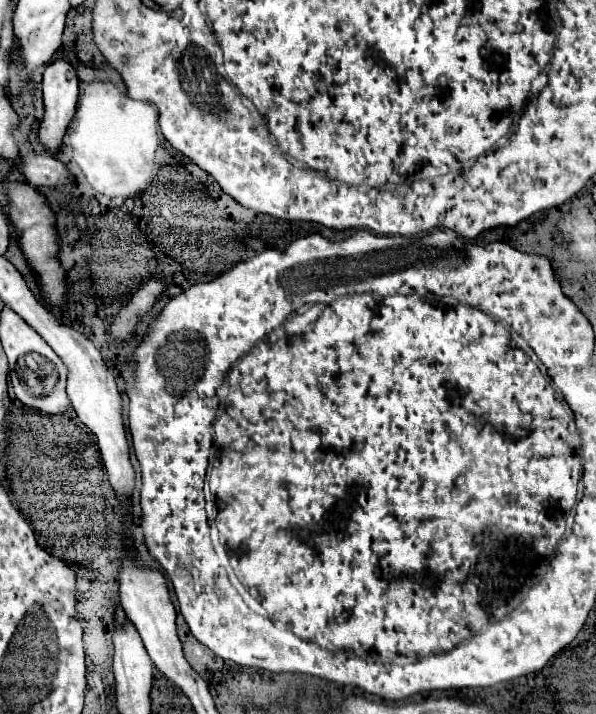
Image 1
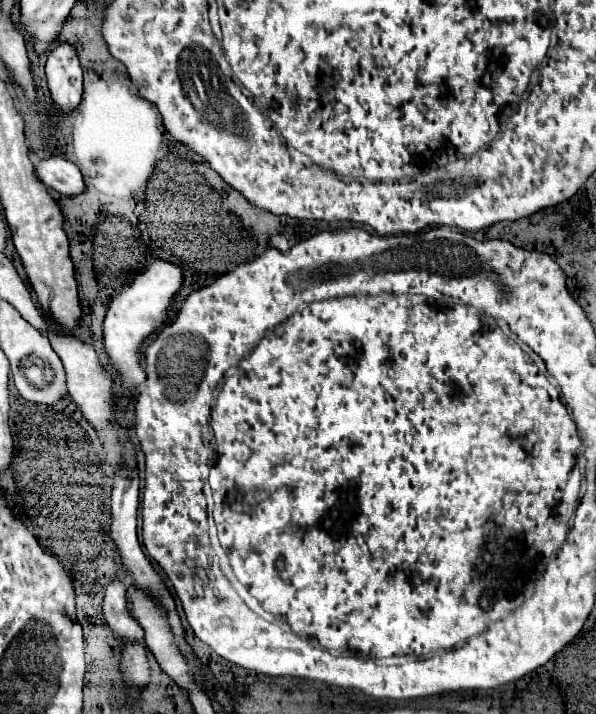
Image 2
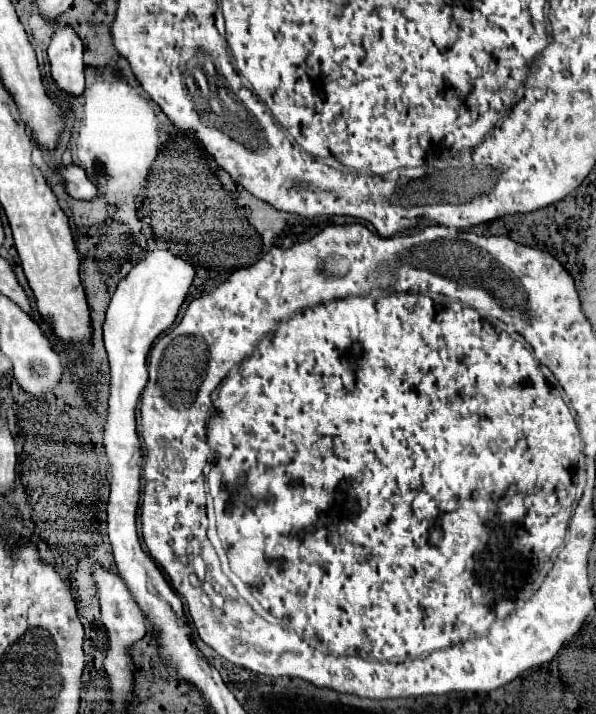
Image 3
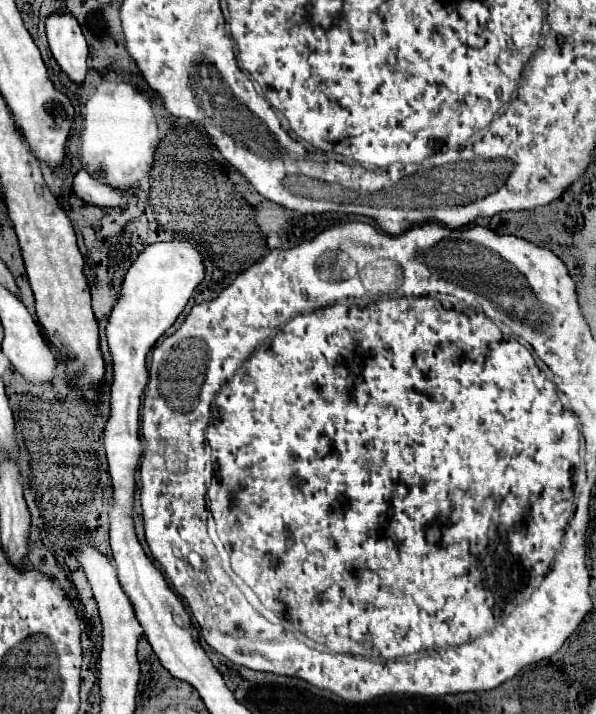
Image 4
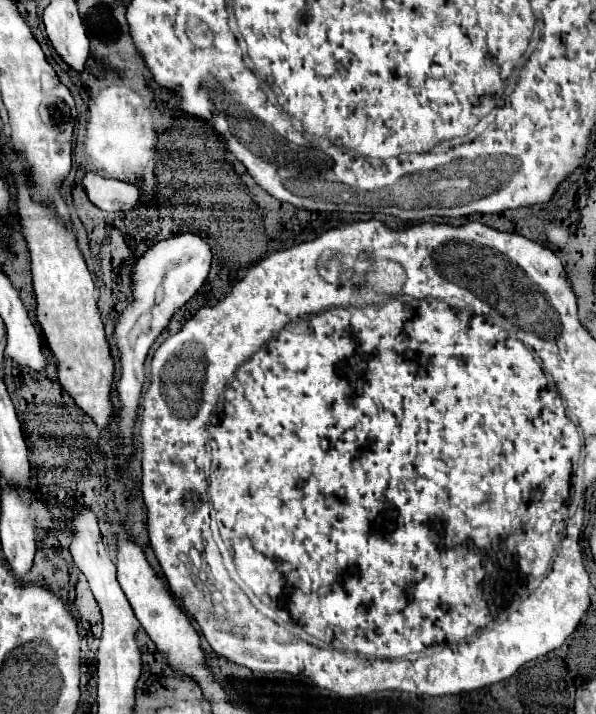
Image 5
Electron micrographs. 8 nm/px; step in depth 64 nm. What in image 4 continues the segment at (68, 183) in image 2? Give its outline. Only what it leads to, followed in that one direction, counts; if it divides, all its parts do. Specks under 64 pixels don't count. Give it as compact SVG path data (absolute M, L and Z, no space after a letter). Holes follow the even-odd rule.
M80 170L74 176L74 194L82 198L84 202L100 206L100 208L120 208L130 198L128 192L122 192L110 184L96 180L86 170Z

